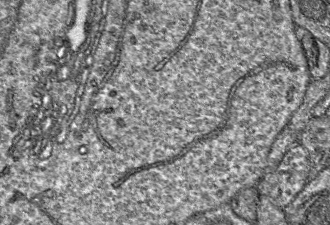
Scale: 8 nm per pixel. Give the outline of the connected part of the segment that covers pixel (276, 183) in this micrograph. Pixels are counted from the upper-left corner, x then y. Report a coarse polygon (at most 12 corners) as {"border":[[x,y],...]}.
{"border":[[297,142],[256,189],[284,209],[308,183]]}

